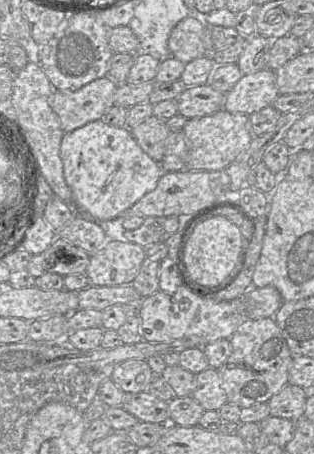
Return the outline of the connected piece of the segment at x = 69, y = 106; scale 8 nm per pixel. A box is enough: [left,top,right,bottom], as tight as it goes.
[51,76,118,132]

